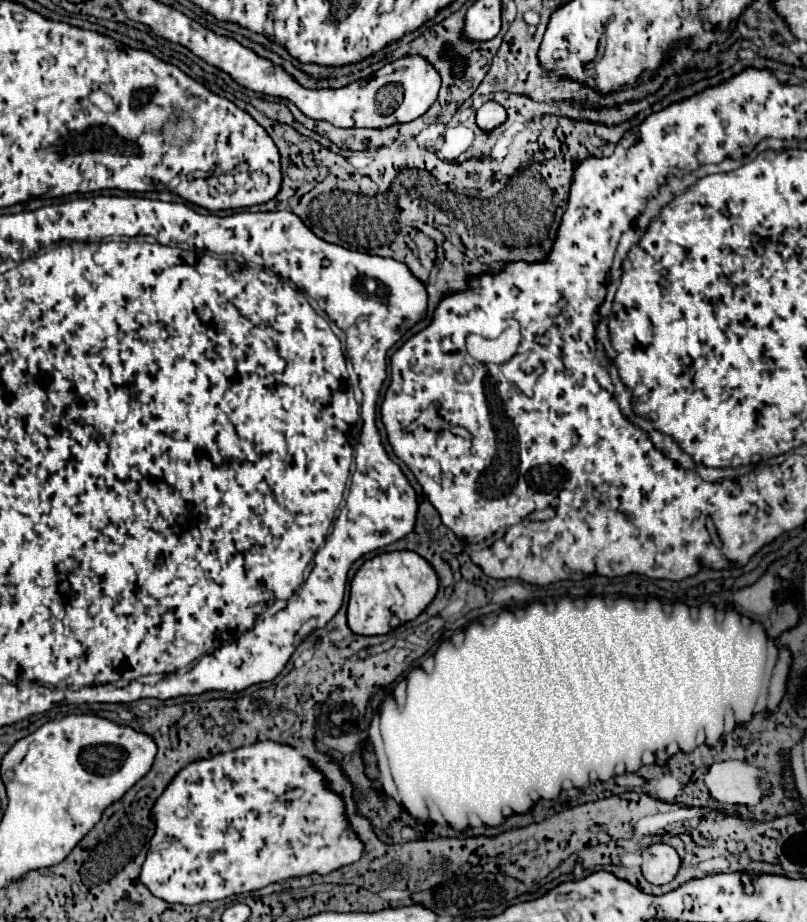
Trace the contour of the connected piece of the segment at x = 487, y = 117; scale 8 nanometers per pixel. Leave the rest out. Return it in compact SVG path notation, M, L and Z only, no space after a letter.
M487 102L477 110L477 124L479 124L479 128L483 128L487 132L493 130L495 126L499 126L501 122L505 122L505 118L507 118L505 108L499 106L497 102Z

